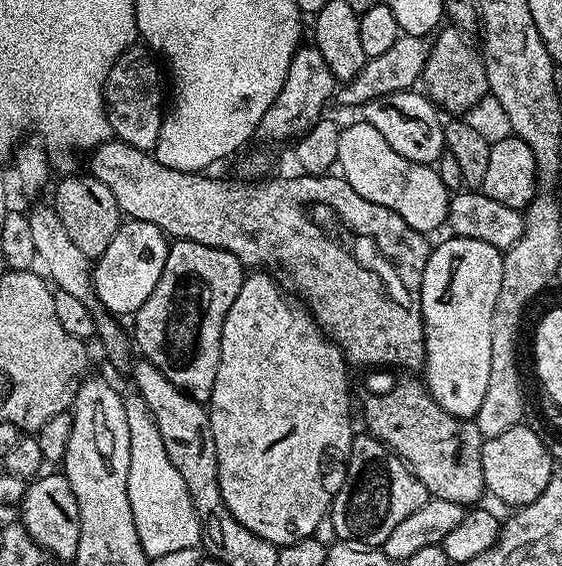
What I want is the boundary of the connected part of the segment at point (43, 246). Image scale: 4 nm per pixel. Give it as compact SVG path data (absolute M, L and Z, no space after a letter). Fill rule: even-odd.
M50 203L39 204L35 209L30 209L27 217L33 233L33 246L37 246L35 258L41 268L43 264L42 271L46 279L53 282L58 291L73 294L73 298L85 302L85 306L91 311L91 316L95 320L95 336L103 343L103 352L107 355L108 362L115 368L123 368L127 363L128 367L133 360L132 341L128 333L127 336L123 333L122 326L118 324L120 321L99 303L98 295L92 284L92 261L85 254L81 254L81 249L73 243L73 238L69 238L65 226L61 226L61 218L57 218L55 209Z

